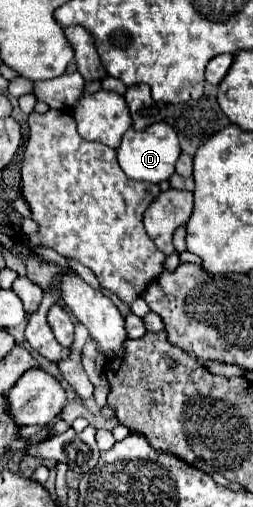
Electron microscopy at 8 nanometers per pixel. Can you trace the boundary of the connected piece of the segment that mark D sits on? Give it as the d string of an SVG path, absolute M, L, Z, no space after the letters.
M153 123L143 131L129 129L123 135L123 143L117 149L117 159L125 175L145 183L161 183L169 179L175 173L175 161L179 159L179 155L181 155L181 147L179 147L177 133L167 123Z

